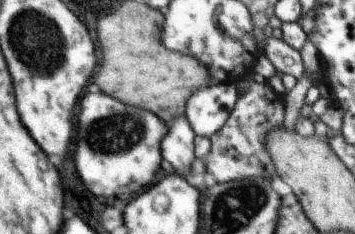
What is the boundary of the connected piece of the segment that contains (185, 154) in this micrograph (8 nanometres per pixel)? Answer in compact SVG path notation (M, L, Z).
M174 117L166 122L168 133L160 141L160 155L163 161L168 161L174 169L182 169L180 173L187 176L191 173L191 166L196 159L194 155L194 139L196 133L185 117Z

